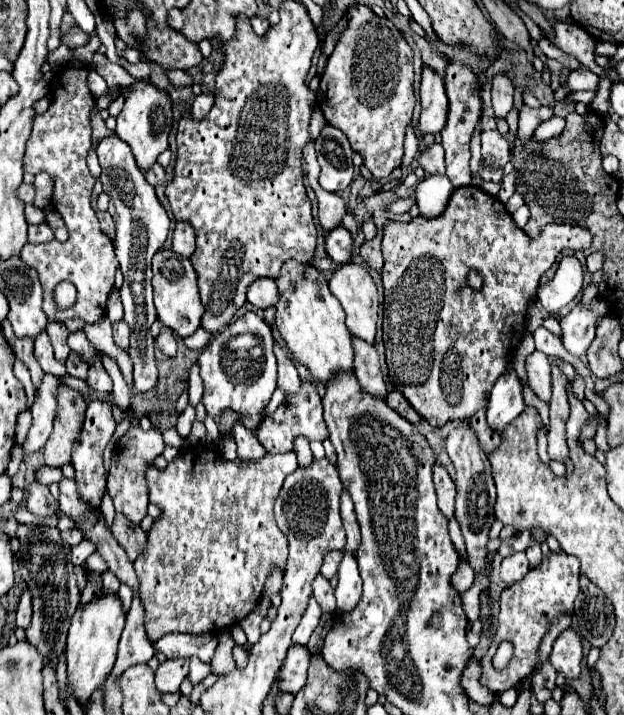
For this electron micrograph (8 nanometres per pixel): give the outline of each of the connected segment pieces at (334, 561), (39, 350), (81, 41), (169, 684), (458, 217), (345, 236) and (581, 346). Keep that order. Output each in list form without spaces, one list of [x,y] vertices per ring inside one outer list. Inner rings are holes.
[[[330,551],[326,557],[324,557],[324,565],[322,565],[322,575],[326,579],[332,579],[336,573],[338,573],[338,567],[340,567],[340,561],[342,561],[342,551]]]
[[[46,331],[40,333],[40,337],[35,338],[34,344],[34,357],[38,359],[44,373],[54,373],[60,377],[66,375],[66,365],[62,361],[56,361],[56,355],[54,355],[54,349]]]
[[[76,27],[76,29],[72,29],[72,31],[70,31],[62,41],[64,41],[68,47],[72,47],[72,49],[74,49],[74,47],[86,45],[86,43],[88,43],[88,35]]]
[[[170,659],[156,669],[156,687],[162,693],[178,693],[180,683],[188,675],[188,659]]]
[[[466,185],[466,187],[458,187],[454,189],[446,209],[442,215],[438,217],[414,217],[408,223],[400,223],[400,221],[388,221],[384,225],[384,235],[382,235],[382,253],[384,253],[384,269],[382,269],[382,285],[384,285],[384,343],[386,343],[386,363],[388,363],[388,375],[392,385],[404,393],[404,397],[410,401],[410,405],[422,415],[422,419],[426,419],[432,427],[442,427],[448,421],[460,419],[460,421],[468,421],[470,417],[474,417],[482,407],[486,407],[488,395],[492,385],[498,381],[498,377],[502,377],[504,373],[510,371],[510,363],[514,357],[516,347],[520,345],[520,341],[526,335],[526,317],[528,317],[528,307],[532,301],[536,301],[536,293],[538,293],[538,285],[540,285],[540,277],[544,275],[544,271],[548,271],[556,257],[562,251],[586,251],[592,243],[592,235],[588,233],[588,229],[584,227],[576,227],[576,225],[546,225],[542,229],[542,233],[536,239],[530,239],[522,229],[516,227],[512,215],[506,211],[504,203],[500,203],[498,197],[492,197],[488,193],[484,193],[480,187],[474,185]],[[470,271],[478,271],[484,279],[482,289],[472,289],[468,285],[468,273]]]
[[[338,225],[336,229],[332,229],[326,235],[326,253],[330,255],[330,259],[338,265],[346,265],[352,259],[352,249],[354,249],[354,241],[352,235],[346,227]]]
[[[596,297],[588,307],[582,307],[578,303],[566,317],[560,317],[562,343],[570,355],[582,357],[586,353],[588,345],[594,339],[596,323],[606,313],[608,313],[608,303]]]

